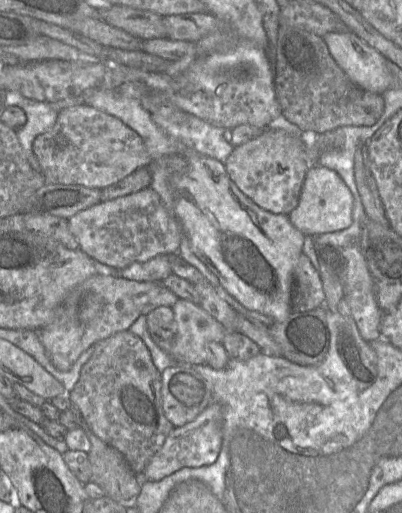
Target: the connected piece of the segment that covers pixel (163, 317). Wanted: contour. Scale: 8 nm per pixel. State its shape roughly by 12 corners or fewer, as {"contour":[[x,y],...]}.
{"contour":[[170,307],[146,315],[153,341],[170,354],[176,323]]}

